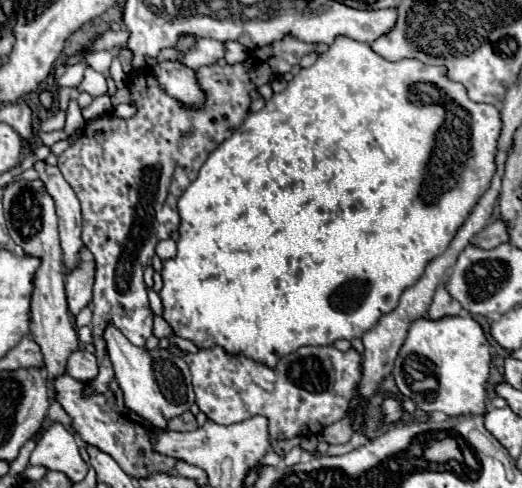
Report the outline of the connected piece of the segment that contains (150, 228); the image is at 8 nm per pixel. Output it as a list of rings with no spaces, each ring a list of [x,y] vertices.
[[[286,36],[268,46],[252,50],[252,58],[256,58],[256,64],[258,64],[256,68],[248,68],[248,58],[246,62],[240,62],[234,66],[226,64],[224,68],[220,68],[216,64],[210,64],[210,66],[198,68],[196,80],[202,92],[206,94],[206,102],[200,108],[188,108],[176,98],[168,96],[164,88],[158,84],[158,78],[150,68],[136,70],[130,74],[130,80],[128,80],[130,104],[136,108],[136,114],[132,118],[120,118],[112,112],[106,112],[86,122],[78,140],[58,156],[58,168],[82,204],[82,242],[94,254],[94,260],[96,260],[96,282],[94,282],[94,300],[92,300],[92,312],[94,312],[92,344],[96,346],[94,354],[96,354],[100,372],[94,380],[90,380],[84,386],[86,396],[106,392],[114,378],[114,368],[110,368],[112,364],[108,358],[108,350],[104,350],[104,342],[102,342],[102,332],[110,324],[116,326],[120,332],[124,332],[124,336],[132,344],[144,344],[152,336],[154,314],[148,306],[148,294],[146,294],[146,284],[142,280],[142,270],[152,262],[158,240],[170,238],[170,232],[178,228],[180,216],[178,216],[176,202],[184,192],[184,188],[196,178],[202,160],[206,160],[208,154],[220,142],[230,138],[240,128],[240,122],[250,112],[250,104],[252,104],[250,90],[256,88],[256,82],[272,82],[280,78],[282,74],[290,72],[292,66],[296,66],[304,54],[314,52],[315,47],[315,44],[304,43],[292,36]]]

